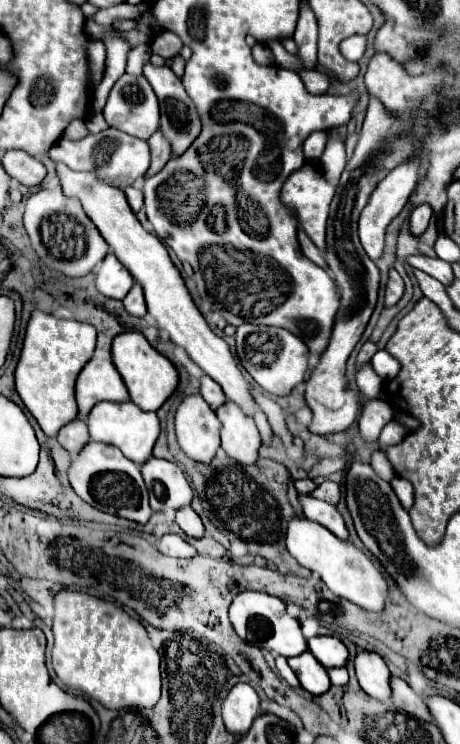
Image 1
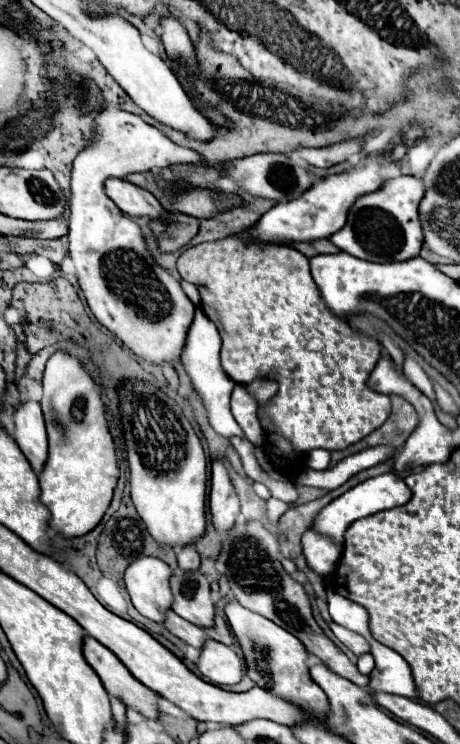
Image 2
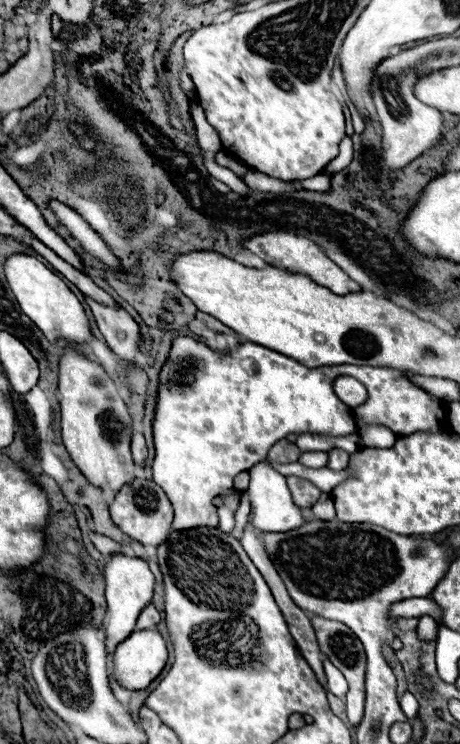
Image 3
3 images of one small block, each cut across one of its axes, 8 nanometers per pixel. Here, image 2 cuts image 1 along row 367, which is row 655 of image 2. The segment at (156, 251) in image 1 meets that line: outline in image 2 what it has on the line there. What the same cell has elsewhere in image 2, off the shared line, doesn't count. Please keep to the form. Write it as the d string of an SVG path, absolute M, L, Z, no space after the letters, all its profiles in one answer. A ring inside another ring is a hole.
M206 640L200 650L196 668L210 684L232 686L238 684L242 678L242 660L238 658L238 654L216 640Z

